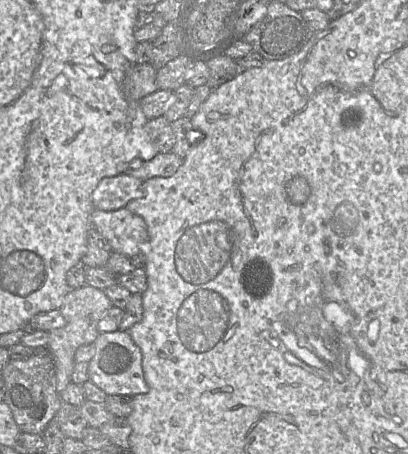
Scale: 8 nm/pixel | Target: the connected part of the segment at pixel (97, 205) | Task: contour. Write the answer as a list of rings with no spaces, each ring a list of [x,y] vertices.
[[[127,173],[103,178],[92,194],[94,209],[115,211],[142,197],[143,181]]]

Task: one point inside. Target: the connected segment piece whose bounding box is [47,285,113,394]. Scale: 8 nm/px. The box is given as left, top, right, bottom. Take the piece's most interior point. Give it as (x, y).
(82, 308)

